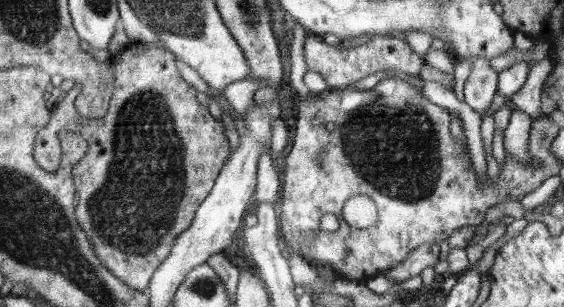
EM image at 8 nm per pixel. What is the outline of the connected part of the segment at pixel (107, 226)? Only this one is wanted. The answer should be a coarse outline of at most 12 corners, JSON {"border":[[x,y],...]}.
{"border":[[174,53],[112,61],[108,113],[76,83],[38,133],[88,143],[76,221],[102,265],[146,291],[208,199],[228,143]]}

